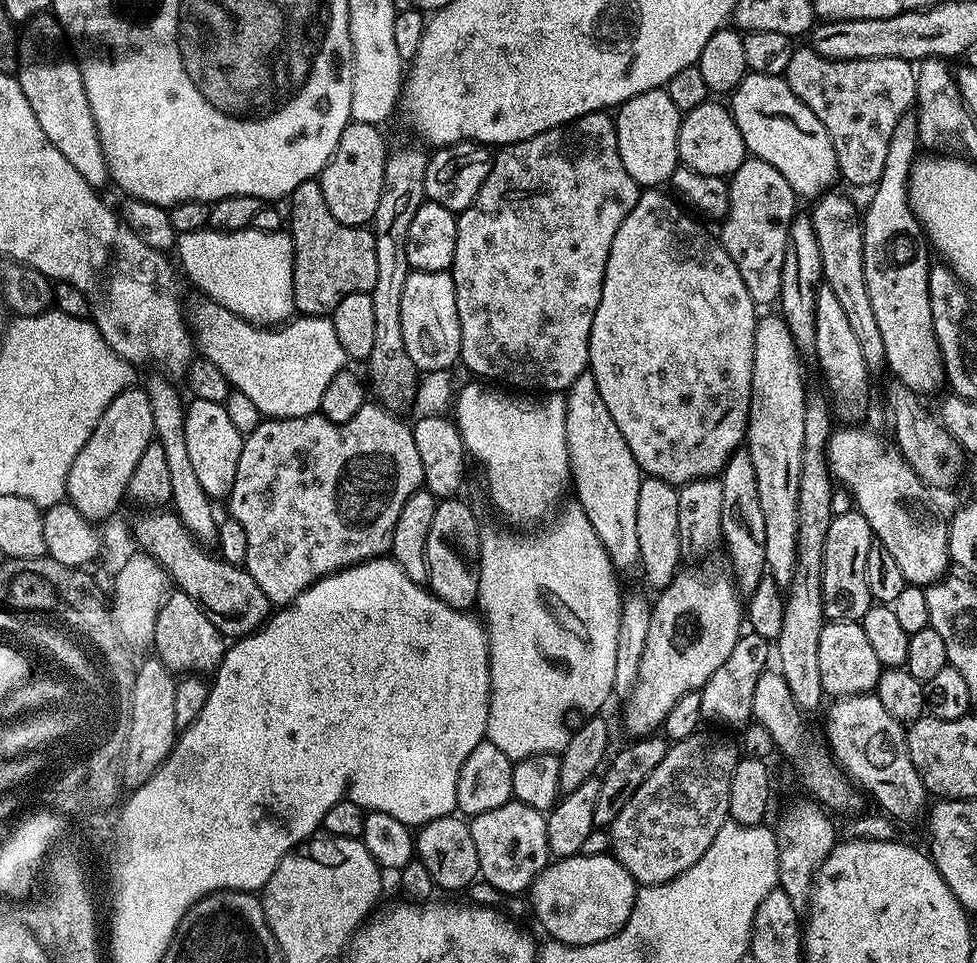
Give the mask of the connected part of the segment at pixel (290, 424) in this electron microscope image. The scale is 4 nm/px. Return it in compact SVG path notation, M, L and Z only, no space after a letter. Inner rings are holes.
M366 402L362 406L362 410L358 410L358 414L354 414L354 418L350 418L345 421L344 424L335 424L334 422L327 420L326 417L319 414L315 416L303 416L302 418L294 418L293 420L278 420L275 418L261 419L260 425L254 429L254 431L247 433L244 436L244 445L242 446L242 454L238 454L238 474L234 474L234 486L232 492L226 497L226 504L228 504L227 511L238 522L242 522L242 530L246 530L246 558L243 562L243 567L250 574L250 578L254 578L254 582L258 582L258 586L262 586L262 594L266 594L266 598L274 606L287 606L293 601L299 599L301 595L312 584L316 584L319 580L326 578L327 576L333 576L336 572L343 572L346 568L353 568L355 564L362 564L365 560L375 560L383 557L385 553L392 547L392 535L394 534L394 526L398 526L398 518L402 514L402 508L406 506L408 499L418 491L421 491L424 483L424 471L422 470L422 458L418 458L418 446L414 446L414 434L411 427L406 423L403 424L403 419L400 419L397 415L389 412L387 408L381 406L376 402Z

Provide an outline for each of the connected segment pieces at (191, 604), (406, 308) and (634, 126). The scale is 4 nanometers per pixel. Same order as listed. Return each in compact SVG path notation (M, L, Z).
M179 590L173 591L161 606L154 626L152 644L156 648L155 655L174 674L215 673L226 651L225 637L221 636L214 622L210 622L200 603Z
M409 271L406 287L402 290L402 342L406 342L406 354L410 354L410 362L414 362L414 366L424 374L448 372L451 364L460 360L460 323L451 271Z
M651 88L630 98L615 109L614 119L618 154L622 158L622 166L626 166L626 174L630 174L630 178L634 178L634 182L644 190L667 185L680 164L678 130L682 119L682 113L678 106L674 106L668 91Z

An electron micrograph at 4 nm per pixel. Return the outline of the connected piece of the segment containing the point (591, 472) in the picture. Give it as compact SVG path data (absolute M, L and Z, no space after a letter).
M585 370L576 379L572 387L567 389L566 399L566 442L568 443L568 462L570 465L570 484L576 487L575 503L590 518L590 526L598 534L600 544L608 552L613 565L623 570L629 564L639 561L638 554L638 490L642 473L634 454L630 454L630 446L626 446L626 438L622 438L622 430L618 430L618 422L606 410L606 402L598 394L598 386L594 382L591 371Z

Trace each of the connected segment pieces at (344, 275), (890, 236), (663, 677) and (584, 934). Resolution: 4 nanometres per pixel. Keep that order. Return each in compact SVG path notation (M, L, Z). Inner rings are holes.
M319 179L307 180L300 188L296 188L290 197L292 203L292 228L290 235L296 247L294 264L294 302L295 311L306 316L327 317L346 298L348 294L362 294L374 290L374 284L364 284L364 280L356 280L360 272L368 276L372 272L372 280L378 282L378 264L368 264L368 260L378 261L378 254L368 256L368 252L376 249L374 236L367 227L346 226L330 214L330 206L326 206L326 198L322 198Z
M909 110L898 118L898 126L894 126L894 134L890 134L890 150L886 154L886 166L880 175L879 184L871 193L872 201L868 204L868 213L863 213L864 229L864 273L866 274L866 290L870 294L870 306L874 306L874 319L878 321L878 330L882 333L882 346L886 346L888 359L887 371L900 379L917 394L936 392L945 383L944 359L938 346L938 338L934 332L932 306L928 293L929 245L917 222L912 208L908 205L908 175L914 159L917 157L916 143L921 143L920 126L917 113Z
M677 574L659 593L660 596L651 605L650 628L646 629L646 636L642 640L644 649L638 652L640 665L636 684L628 693L624 704L624 728L629 732L629 737L639 738L652 733L661 727L674 707L674 702L682 698L682 694L700 692L704 684L714 674L714 670L726 662L730 652L739 642L742 635L742 606L738 601L738 593L731 583L707 584L696 576Z
M577 854L556 858L536 873L530 887L532 908L540 924L558 944L593 944L610 938L630 918L638 885L611 854Z

